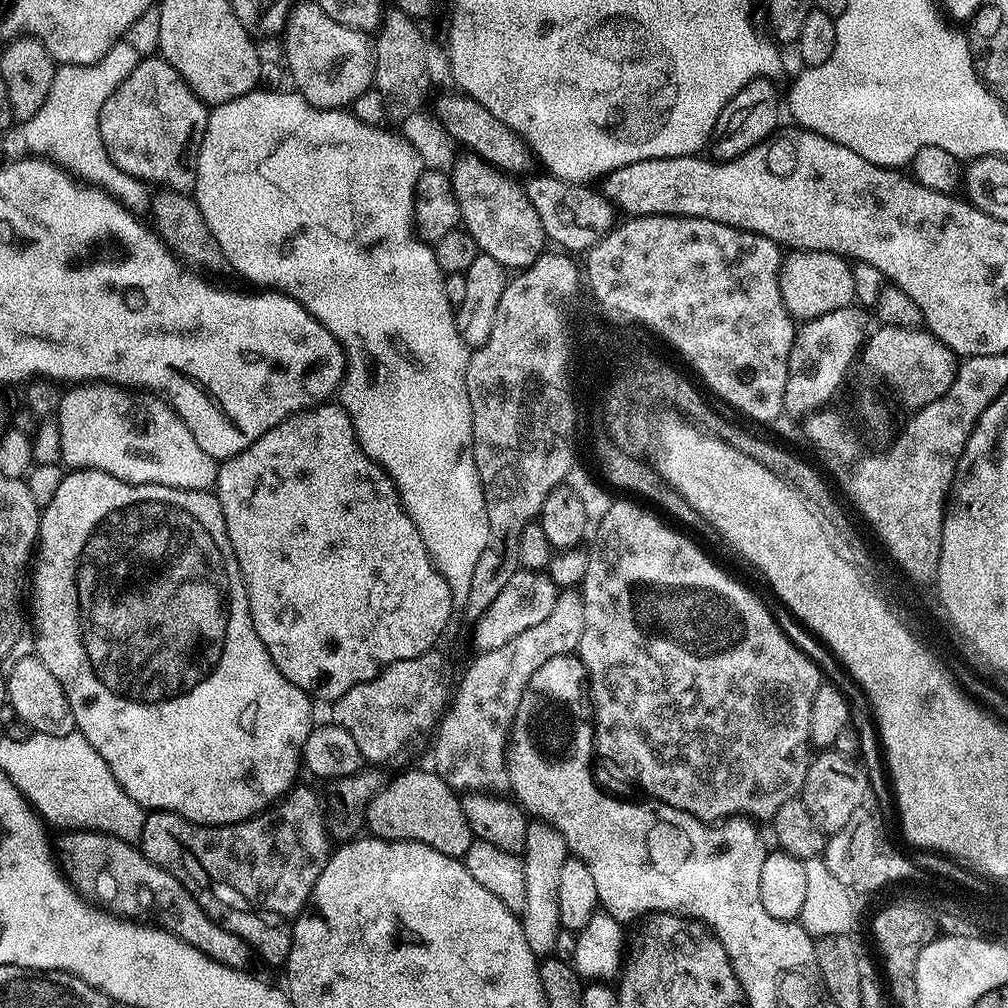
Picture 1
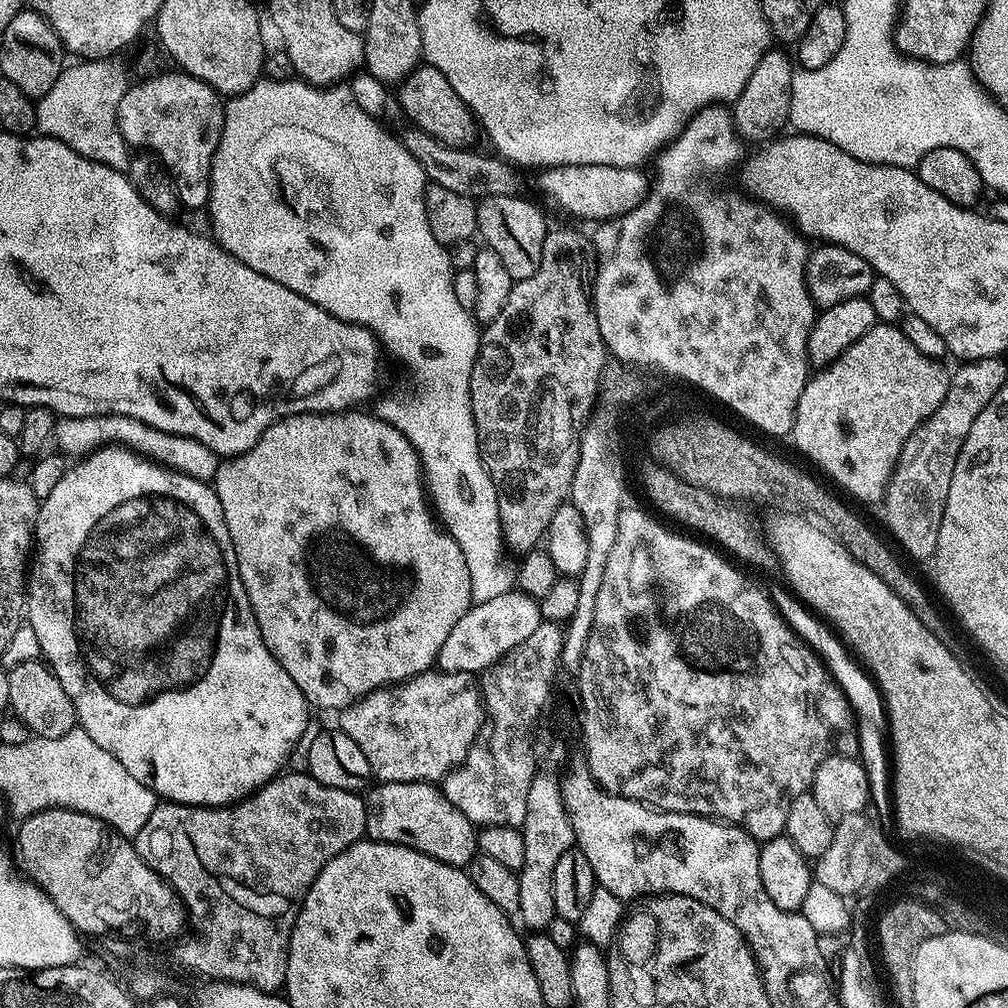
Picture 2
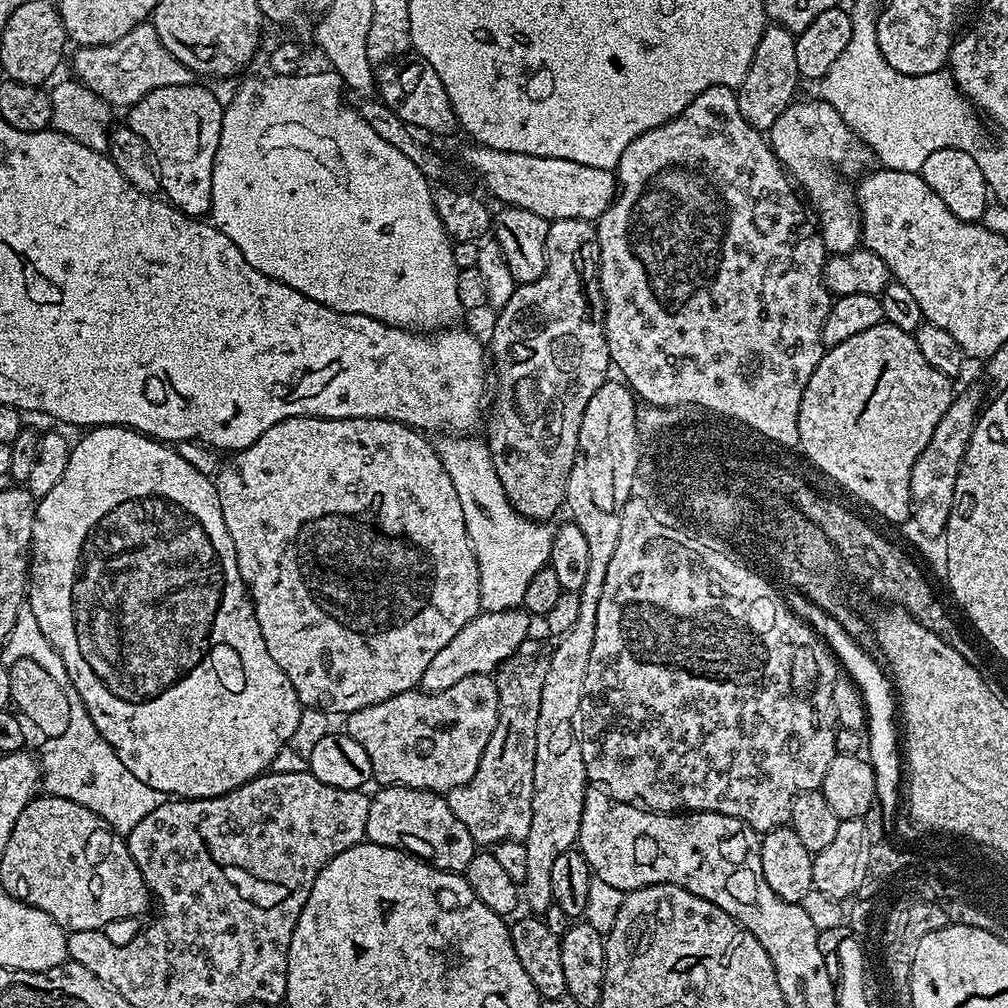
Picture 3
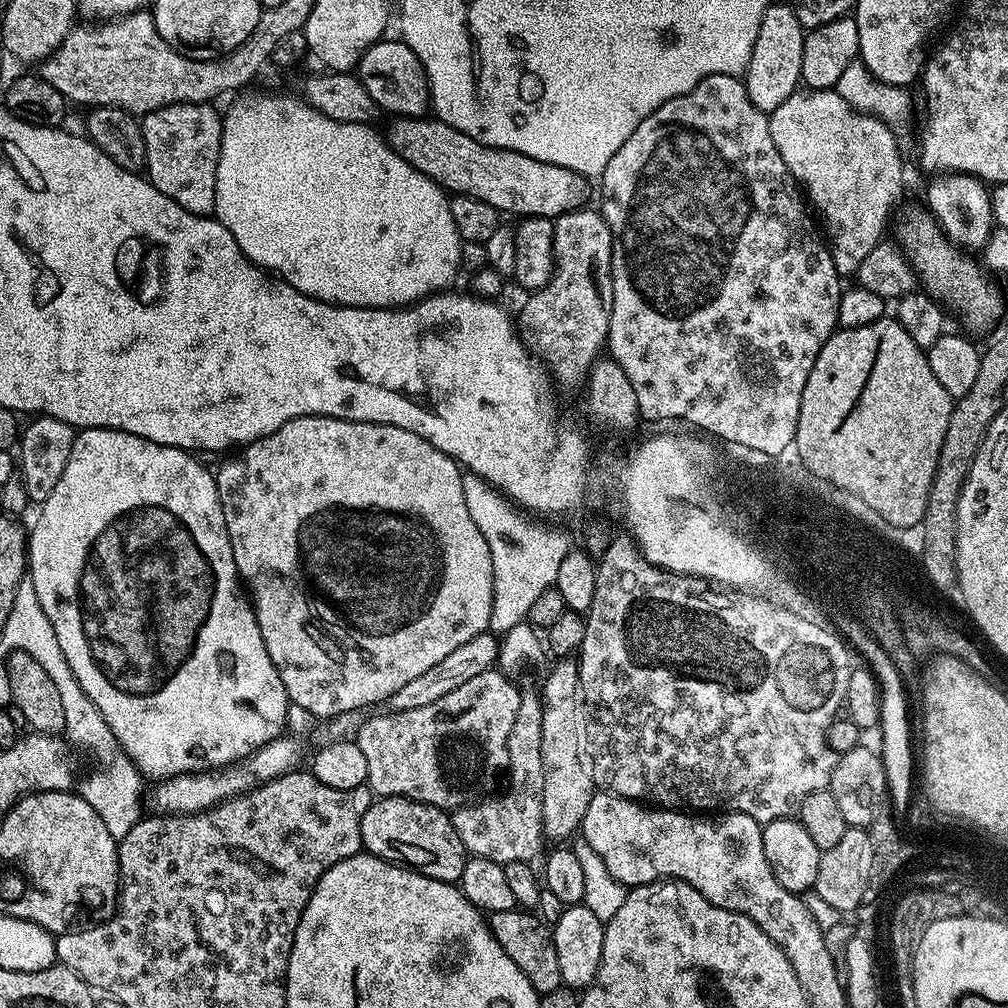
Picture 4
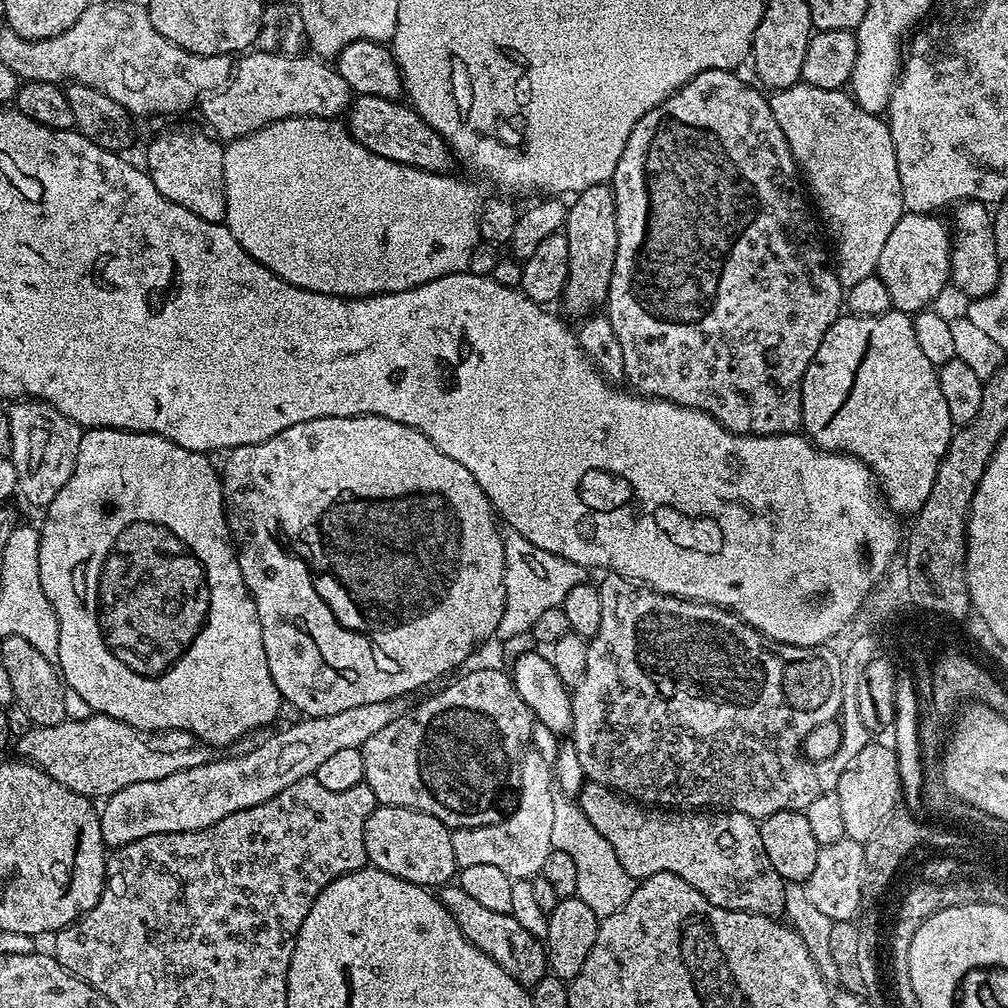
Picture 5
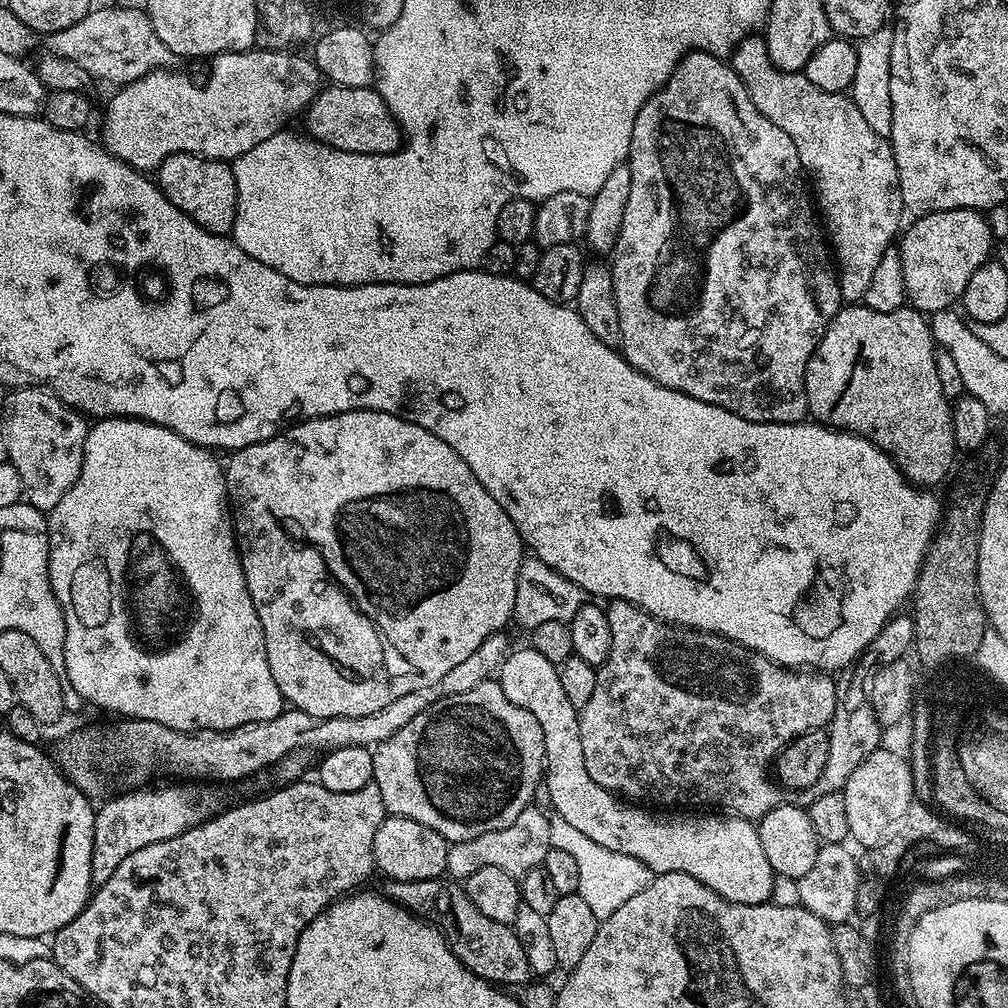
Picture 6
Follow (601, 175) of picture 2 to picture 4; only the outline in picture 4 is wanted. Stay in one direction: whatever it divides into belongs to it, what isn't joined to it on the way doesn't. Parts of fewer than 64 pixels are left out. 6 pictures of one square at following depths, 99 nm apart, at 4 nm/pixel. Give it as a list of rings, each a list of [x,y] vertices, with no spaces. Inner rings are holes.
[[[401,116],[391,122],[386,131],[388,145],[414,170],[432,179],[433,185],[449,188],[444,189],[449,193],[472,196],[515,218],[555,218],[585,207],[589,181],[574,170],[566,170],[566,166],[538,162],[514,150],[479,144],[462,134],[462,130],[454,130],[454,126],[435,118]]]

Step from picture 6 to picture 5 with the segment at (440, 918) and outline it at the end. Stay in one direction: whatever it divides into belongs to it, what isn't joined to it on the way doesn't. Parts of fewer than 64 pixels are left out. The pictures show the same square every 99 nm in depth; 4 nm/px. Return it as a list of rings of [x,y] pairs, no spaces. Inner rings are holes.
[[[459,886],[441,887],[438,895],[446,910],[450,910],[454,922],[458,922],[458,926],[464,931],[464,937],[474,946],[478,946],[478,950],[494,958],[494,962],[498,962],[498,966],[502,966],[502,970],[506,970],[506,974],[510,974],[517,982],[531,986],[543,976],[549,975],[545,945],[534,934],[530,934],[530,930],[526,930],[511,912],[498,914],[498,910],[478,906],[478,902],[474,902],[474,898],[470,898],[470,894],[466,894],[466,890]]]

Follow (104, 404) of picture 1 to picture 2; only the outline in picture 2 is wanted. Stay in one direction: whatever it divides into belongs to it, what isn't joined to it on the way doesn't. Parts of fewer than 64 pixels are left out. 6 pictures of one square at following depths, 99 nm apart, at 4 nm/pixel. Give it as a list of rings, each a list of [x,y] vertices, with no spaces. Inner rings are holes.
[[[66,416],[57,419],[54,444],[57,444],[61,448],[57,449],[68,458],[71,456],[76,456],[72,458],[83,458],[89,452],[95,452],[97,448],[119,446],[161,468],[169,468],[184,476],[205,482],[215,481],[216,471],[221,461],[221,457],[206,446],[202,446],[202,442],[191,440],[185,436],[166,434],[132,416]]]

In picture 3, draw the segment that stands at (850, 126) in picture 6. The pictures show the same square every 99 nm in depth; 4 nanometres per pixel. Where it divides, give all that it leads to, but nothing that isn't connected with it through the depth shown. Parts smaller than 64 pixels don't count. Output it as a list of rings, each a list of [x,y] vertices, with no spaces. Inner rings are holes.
[[[819,98],[797,99],[782,114],[778,114],[778,122],[767,129],[766,139],[772,145],[772,153],[780,159],[784,171],[802,192],[804,187],[803,195],[806,200],[808,195],[809,200],[807,203],[816,207],[820,215],[818,235],[824,239],[825,249],[837,256],[847,256],[861,243],[862,237],[860,210],[856,207],[854,188],[851,183],[848,185],[844,181],[844,176],[859,177],[869,167],[868,147],[854,135],[850,126],[846,126],[846,122],[842,122],[838,110]]]

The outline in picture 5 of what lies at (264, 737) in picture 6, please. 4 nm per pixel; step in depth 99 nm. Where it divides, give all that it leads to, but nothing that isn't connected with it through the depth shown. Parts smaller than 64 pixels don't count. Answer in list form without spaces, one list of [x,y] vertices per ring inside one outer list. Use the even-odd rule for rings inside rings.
[[[99,714],[87,716],[85,720],[66,719],[58,726],[29,729],[15,737],[15,755],[37,764],[54,782],[74,790],[74,794],[89,798],[107,798],[134,782],[170,778],[178,770],[209,764],[214,759],[213,749],[192,732],[169,730],[149,739],[140,729]]]

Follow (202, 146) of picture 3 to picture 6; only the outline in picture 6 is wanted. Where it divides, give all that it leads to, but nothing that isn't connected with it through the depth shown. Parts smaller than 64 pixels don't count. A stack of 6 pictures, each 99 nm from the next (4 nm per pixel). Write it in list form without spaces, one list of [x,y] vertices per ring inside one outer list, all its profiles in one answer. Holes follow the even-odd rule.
[[[174,153],[158,169],[158,183],[164,197],[178,210],[182,210],[194,222],[201,224],[219,236],[228,236],[236,217],[236,183],[231,163],[222,160],[208,160],[194,153]]]

